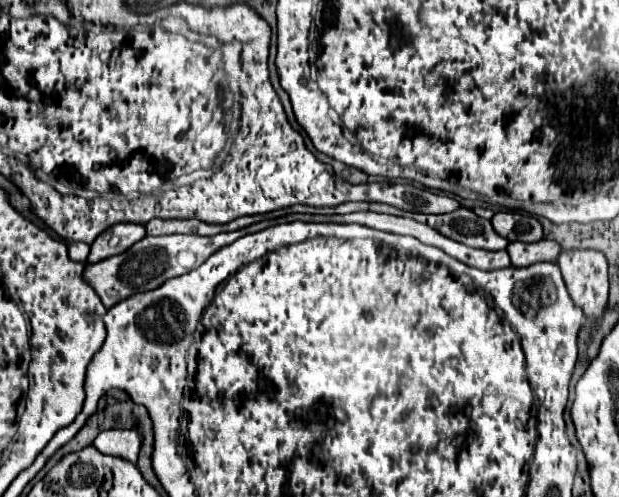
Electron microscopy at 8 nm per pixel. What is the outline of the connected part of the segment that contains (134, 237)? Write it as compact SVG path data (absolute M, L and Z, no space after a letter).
M115 224L107 232L103 232L93 244L91 244L91 254L87 262L101 262L105 258L123 254L129 250L137 240L145 238L145 226L141 224Z

